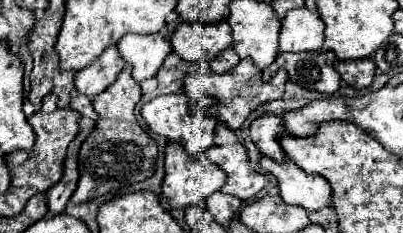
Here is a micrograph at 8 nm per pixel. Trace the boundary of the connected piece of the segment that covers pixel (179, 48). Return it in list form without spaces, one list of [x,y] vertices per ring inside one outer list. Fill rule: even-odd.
[[[181,23],[173,33],[173,51],[185,61],[211,61],[231,45],[231,25],[219,23]]]

